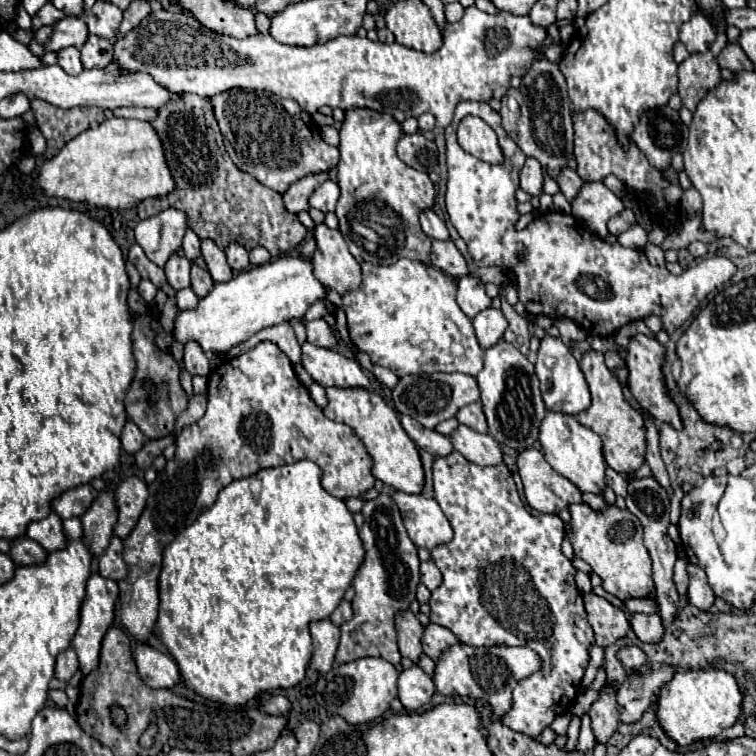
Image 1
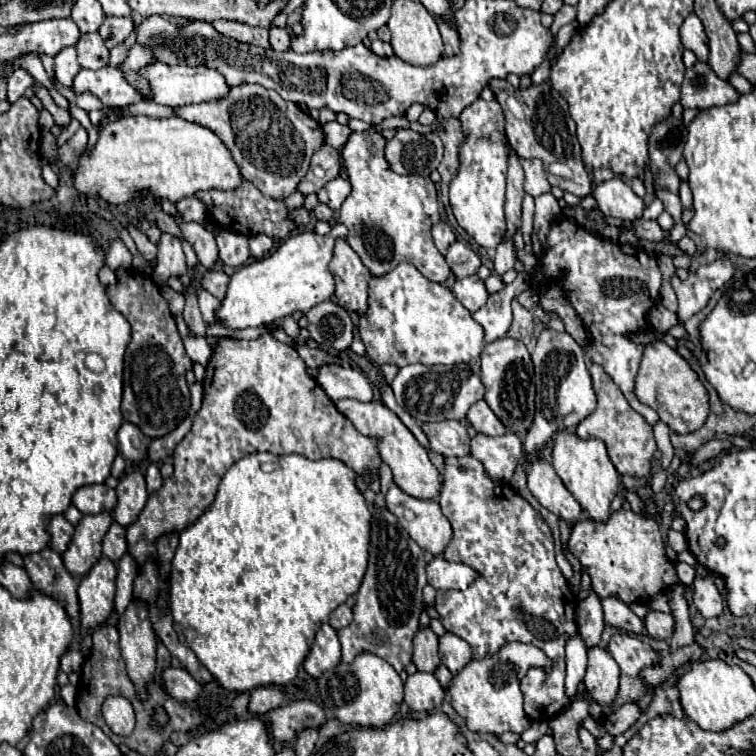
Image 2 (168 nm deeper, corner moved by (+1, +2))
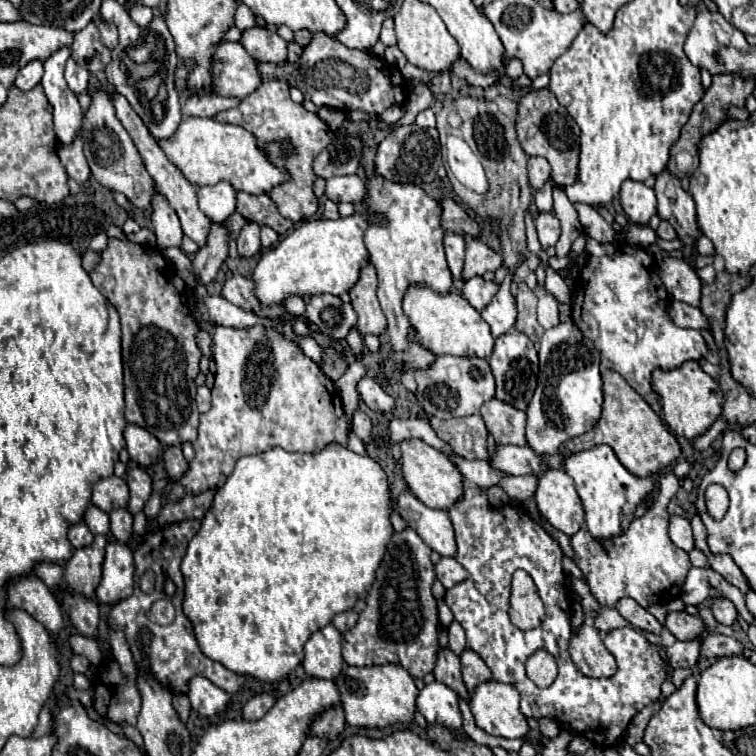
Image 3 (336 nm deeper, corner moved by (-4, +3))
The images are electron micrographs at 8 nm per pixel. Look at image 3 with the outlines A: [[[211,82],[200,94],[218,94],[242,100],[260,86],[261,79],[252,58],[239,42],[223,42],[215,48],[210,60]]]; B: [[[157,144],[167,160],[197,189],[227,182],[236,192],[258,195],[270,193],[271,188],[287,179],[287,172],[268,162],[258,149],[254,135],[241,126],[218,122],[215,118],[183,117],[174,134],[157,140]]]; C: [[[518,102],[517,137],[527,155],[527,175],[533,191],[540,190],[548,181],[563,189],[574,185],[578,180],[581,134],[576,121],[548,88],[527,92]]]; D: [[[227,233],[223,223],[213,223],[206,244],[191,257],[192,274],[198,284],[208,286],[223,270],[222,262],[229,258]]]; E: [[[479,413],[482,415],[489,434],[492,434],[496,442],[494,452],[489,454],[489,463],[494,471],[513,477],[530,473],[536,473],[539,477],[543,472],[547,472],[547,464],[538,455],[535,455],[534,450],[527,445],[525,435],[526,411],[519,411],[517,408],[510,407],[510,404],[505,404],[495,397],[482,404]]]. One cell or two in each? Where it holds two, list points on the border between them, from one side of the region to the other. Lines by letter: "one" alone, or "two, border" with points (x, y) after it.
A: one
B: one
C: two, border (527, 157), (531, 155), (542, 156), (549, 164), (551, 180)
D: one
E: two, border (496, 443), (511, 443), (526, 445)

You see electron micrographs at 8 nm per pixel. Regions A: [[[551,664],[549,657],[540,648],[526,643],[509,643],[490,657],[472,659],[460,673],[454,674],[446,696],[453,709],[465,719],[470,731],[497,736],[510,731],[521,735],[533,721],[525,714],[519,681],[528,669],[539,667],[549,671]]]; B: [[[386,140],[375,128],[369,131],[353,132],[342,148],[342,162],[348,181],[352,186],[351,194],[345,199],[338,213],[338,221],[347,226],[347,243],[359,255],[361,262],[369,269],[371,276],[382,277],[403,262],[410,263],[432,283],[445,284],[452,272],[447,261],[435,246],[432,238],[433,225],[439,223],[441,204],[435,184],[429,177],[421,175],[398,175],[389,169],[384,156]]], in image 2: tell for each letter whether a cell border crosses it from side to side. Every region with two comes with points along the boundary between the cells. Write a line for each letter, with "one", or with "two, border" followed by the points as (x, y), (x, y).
A: one
B: one

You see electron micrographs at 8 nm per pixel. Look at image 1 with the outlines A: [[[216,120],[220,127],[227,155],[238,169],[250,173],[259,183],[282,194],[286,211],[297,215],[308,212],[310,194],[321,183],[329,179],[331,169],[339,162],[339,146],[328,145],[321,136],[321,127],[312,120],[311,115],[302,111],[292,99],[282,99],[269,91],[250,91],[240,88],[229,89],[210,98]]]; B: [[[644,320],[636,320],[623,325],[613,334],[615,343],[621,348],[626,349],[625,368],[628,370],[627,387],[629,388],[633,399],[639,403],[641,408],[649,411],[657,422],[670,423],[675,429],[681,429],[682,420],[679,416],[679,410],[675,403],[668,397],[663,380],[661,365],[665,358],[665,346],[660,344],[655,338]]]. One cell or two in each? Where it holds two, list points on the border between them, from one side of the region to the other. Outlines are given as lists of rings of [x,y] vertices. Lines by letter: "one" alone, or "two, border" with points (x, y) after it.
A: two, border (328, 172), (322, 171), (306, 175), (296, 180), (282, 194)
B: two, border (654, 339), (647, 334), (638, 332), (629, 340), (625, 348)

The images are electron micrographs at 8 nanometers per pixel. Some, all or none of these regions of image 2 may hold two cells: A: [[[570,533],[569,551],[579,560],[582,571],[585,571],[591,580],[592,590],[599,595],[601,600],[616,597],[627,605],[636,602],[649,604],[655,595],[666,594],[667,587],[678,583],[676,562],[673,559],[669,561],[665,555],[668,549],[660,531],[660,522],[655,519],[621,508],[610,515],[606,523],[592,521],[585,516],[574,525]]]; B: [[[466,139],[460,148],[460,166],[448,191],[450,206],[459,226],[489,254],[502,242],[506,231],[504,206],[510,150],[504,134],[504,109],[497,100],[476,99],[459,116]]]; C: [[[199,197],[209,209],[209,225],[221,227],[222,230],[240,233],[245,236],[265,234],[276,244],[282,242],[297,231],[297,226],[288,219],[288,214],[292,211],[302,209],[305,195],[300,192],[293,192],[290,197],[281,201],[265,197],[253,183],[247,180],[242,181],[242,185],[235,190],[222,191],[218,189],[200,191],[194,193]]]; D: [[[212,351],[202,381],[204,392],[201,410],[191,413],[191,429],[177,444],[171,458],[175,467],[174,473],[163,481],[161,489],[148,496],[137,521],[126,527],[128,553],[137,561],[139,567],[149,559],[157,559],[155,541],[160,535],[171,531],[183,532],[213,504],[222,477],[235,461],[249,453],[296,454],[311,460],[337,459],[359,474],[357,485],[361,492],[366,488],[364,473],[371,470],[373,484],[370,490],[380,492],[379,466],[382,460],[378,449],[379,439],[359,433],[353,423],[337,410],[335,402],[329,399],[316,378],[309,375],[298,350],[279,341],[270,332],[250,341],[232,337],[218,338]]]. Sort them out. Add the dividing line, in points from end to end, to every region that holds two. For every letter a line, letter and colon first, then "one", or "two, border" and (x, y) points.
A: one
B: one
C: one
D: one

